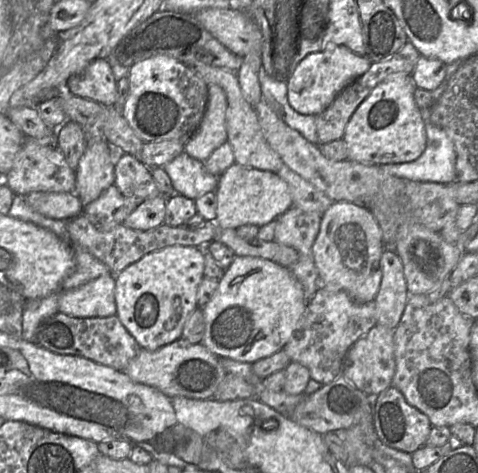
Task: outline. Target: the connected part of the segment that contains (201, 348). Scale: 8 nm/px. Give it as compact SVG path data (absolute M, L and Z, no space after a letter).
M180 338L155 351L141 349L124 372L134 382L154 387L169 397L209 399L227 374L219 358L203 344Z

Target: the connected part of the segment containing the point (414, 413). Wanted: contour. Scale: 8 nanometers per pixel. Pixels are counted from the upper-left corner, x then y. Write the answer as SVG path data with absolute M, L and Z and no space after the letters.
M388 387L373 399L373 420L375 430L385 445L413 454L426 444L431 428L429 418L411 406L403 394L394 387Z

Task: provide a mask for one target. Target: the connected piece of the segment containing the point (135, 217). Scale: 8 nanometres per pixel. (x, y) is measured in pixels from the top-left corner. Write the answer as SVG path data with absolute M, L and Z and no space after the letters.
M162 195L145 199L138 204L133 212L124 220L125 227L146 231L164 223L166 199Z

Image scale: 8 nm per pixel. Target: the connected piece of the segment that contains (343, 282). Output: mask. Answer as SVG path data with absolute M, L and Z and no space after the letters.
M333 202L321 216L319 233L312 246L320 285L331 291L344 291L358 303L373 301L379 291L382 279L380 261L383 250L381 228L369 209L352 202Z

